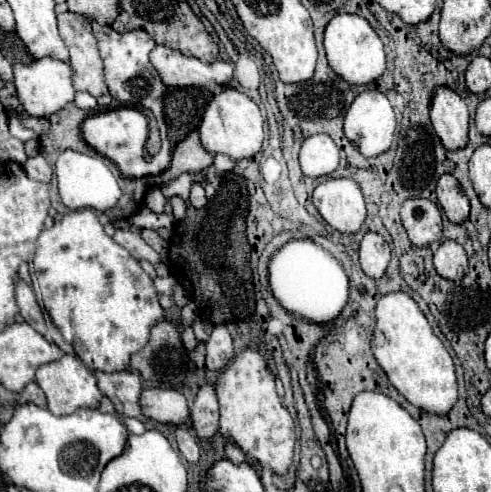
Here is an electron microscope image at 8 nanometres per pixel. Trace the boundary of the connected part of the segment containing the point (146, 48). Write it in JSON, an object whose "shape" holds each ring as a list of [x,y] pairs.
{"shape":[[[92,20],[94,36],[98,40],[100,56],[104,60],[104,80],[110,88],[112,98],[122,102],[124,106],[142,106],[148,108],[156,120],[158,128],[162,134],[162,148],[160,156],[166,156],[172,152],[170,142],[168,142],[168,132],[166,132],[166,122],[164,122],[164,110],[162,110],[162,94],[164,94],[164,84],[160,80],[160,74],[156,74],[154,66],[150,64],[150,52],[154,50],[156,42],[144,34],[144,30],[132,30],[132,32],[114,32],[110,26],[100,26],[96,20]]]}

